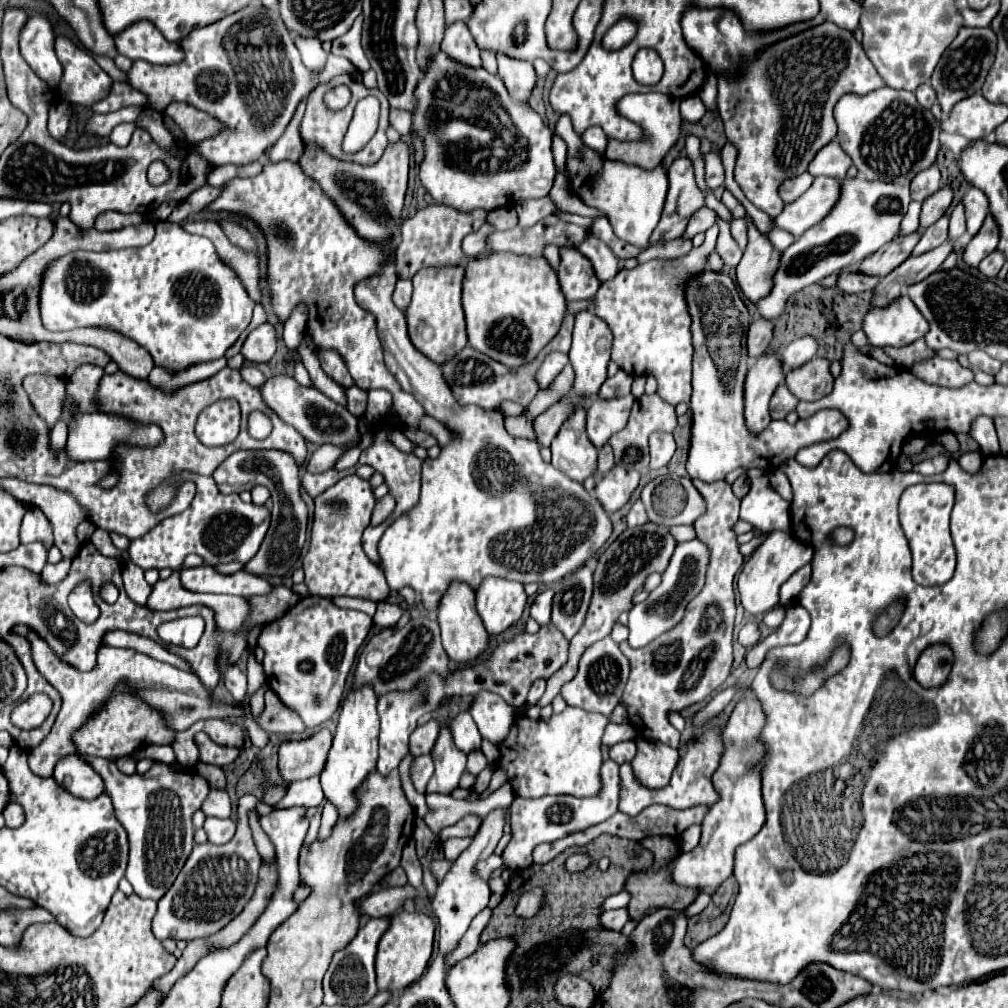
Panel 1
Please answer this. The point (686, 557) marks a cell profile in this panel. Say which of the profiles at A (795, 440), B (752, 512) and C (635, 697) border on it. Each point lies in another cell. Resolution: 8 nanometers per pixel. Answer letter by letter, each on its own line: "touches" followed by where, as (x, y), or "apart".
A: apart
B: apart
C: touches (701, 588)

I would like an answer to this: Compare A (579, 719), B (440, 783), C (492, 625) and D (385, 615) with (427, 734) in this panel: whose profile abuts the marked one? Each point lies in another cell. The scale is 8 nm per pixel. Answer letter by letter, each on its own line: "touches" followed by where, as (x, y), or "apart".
A: apart
B: touches (436, 739)
C: apart
D: apart

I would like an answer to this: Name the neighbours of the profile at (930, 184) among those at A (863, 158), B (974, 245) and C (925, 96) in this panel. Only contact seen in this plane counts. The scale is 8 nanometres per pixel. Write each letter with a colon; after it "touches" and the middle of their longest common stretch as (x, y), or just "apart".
A: touches (919, 172)
B: apart
C: apart

